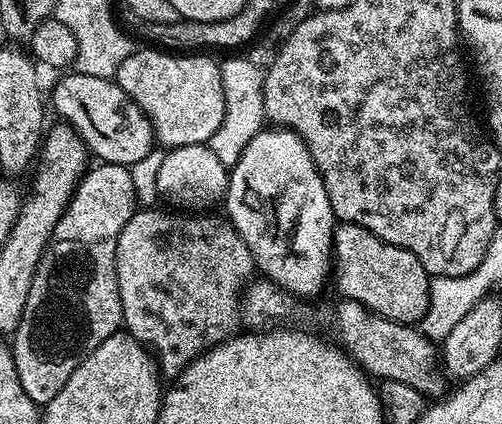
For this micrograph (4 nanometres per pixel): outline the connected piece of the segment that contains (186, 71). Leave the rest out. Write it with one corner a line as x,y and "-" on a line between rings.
149,46
141,52
135,50
126,58
116,75
116,83
140,106
142,113
154,128
154,139
163,149
180,146
209,144
212,134
220,128
224,120
224,88
220,82
219,61
210,54
175,54
170,50
159,50

